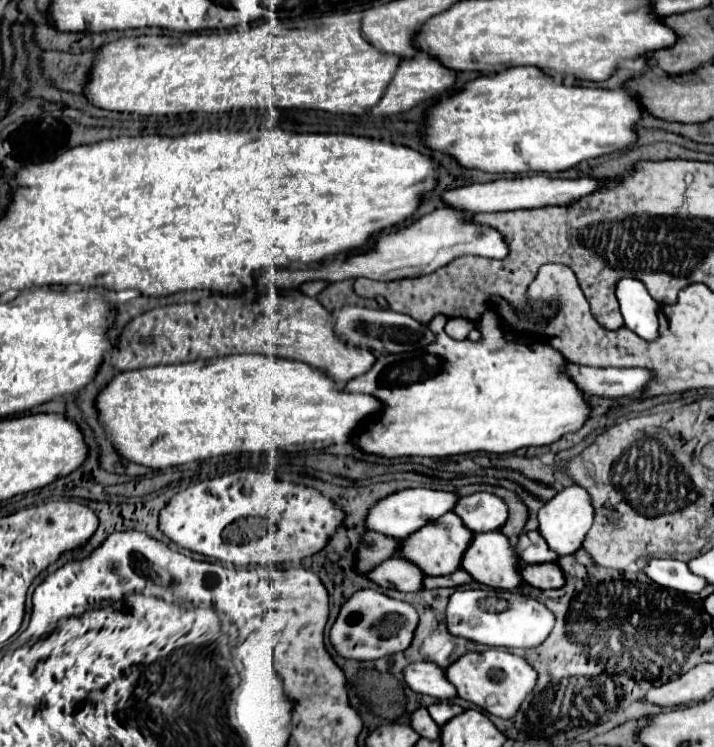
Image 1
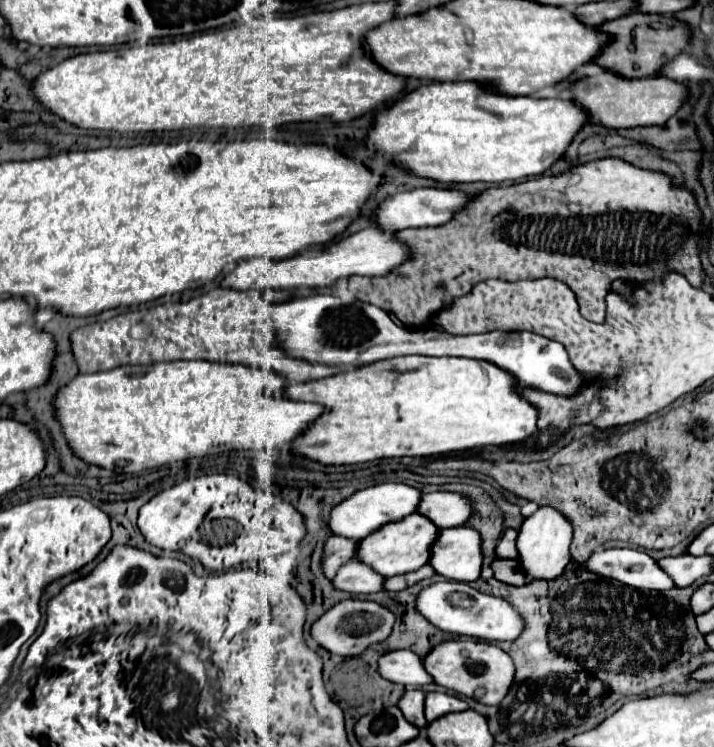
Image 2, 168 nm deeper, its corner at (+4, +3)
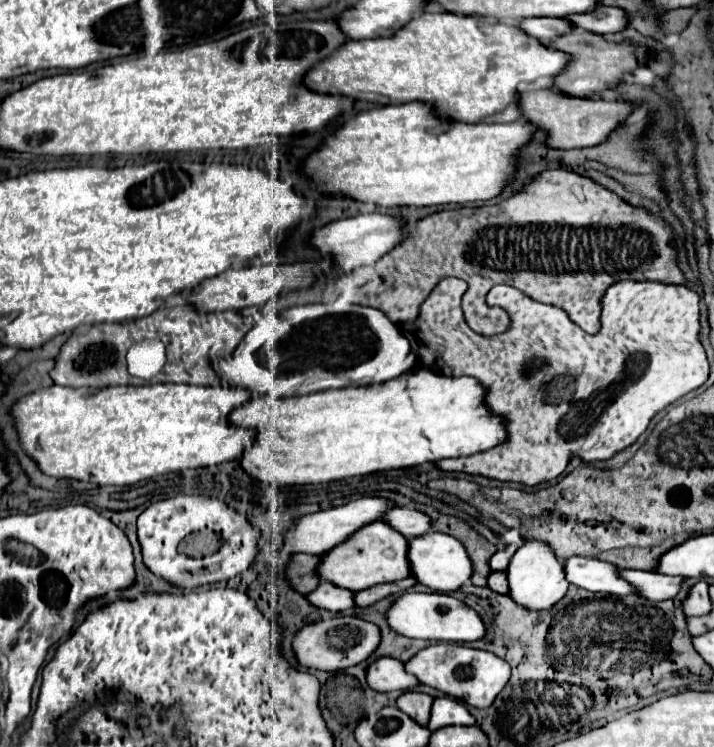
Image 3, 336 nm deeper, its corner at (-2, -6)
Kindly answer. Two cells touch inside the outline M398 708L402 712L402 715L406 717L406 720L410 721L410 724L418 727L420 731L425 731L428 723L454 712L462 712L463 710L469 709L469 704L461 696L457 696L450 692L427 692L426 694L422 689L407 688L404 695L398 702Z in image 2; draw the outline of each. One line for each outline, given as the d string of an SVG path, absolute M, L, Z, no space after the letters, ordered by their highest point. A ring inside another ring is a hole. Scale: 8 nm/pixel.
M407 688L397 706L410 724L425 731L429 722L425 718L425 693L422 689Z
M432 691L425 694L425 718L428 722L437 720L445 714L467 709L469 709L467 701L450 692Z

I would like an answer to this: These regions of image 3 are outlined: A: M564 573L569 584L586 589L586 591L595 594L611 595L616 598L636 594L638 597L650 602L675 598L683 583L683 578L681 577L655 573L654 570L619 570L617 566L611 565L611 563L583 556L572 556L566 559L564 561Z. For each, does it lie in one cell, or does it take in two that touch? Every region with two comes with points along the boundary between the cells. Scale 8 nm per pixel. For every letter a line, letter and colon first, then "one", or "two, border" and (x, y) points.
A: two, border (620, 570), (618, 573), (634, 587), (635, 593)

